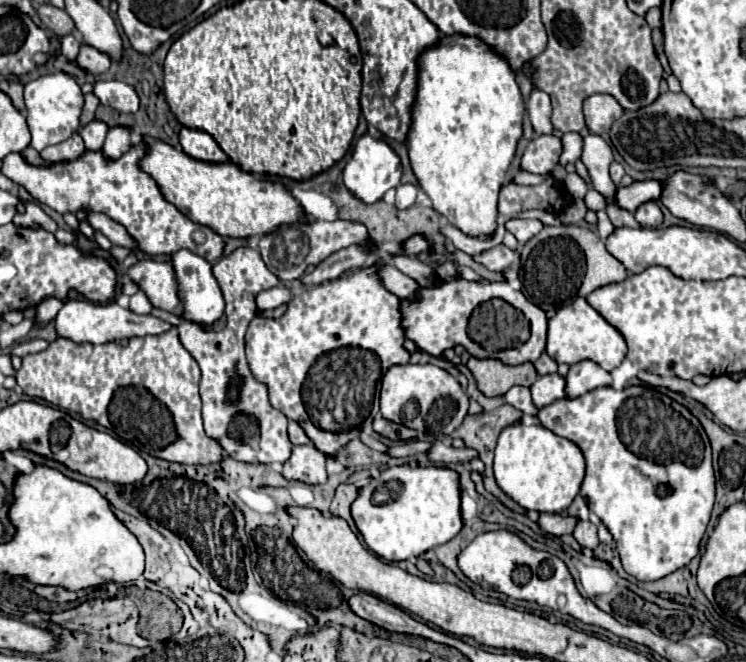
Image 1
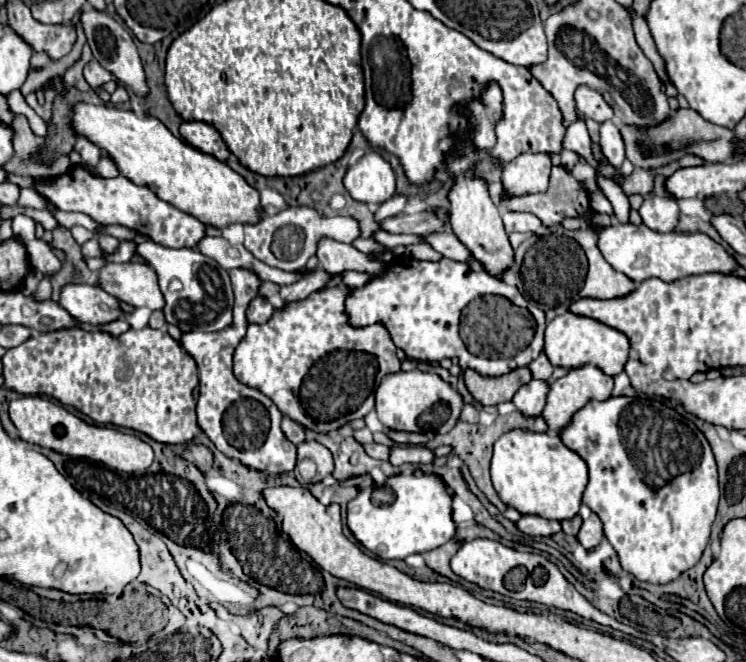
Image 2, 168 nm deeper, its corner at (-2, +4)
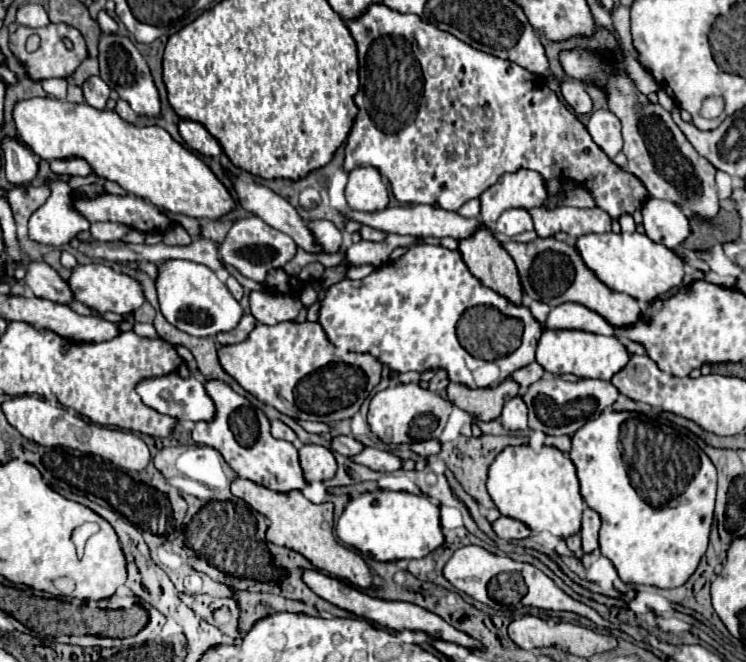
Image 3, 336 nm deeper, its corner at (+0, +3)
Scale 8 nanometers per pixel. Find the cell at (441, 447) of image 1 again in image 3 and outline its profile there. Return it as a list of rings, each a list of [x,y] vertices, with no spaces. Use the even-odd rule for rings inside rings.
[[[366,447],[360,455],[356,455],[352,459],[360,465],[366,465],[366,467],[370,467],[374,471],[382,471],[382,473],[398,471],[404,465],[404,461],[400,457],[396,457],[394,453],[384,451],[384,449],[372,449],[372,447]]]

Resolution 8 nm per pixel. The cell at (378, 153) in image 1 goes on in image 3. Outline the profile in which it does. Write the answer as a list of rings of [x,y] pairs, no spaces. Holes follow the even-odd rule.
[[[356,167],[348,175],[346,201],[354,211],[380,211],[388,205],[388,185],[376,167]]]

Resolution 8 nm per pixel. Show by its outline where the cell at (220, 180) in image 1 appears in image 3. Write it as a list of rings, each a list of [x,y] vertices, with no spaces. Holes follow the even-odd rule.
[[[34,97],[16,103],[14,123],[18,135],[40,159],[52,161],[52,159],[66,159],[66,157],[82,157],[92,165],[96,175],[116,181],[128,193],[144,197],[156,207],[166,209],[170,213],[180,213],[194,219],[220,219],[226,213],[234,211],[236,207],[236,199],[230,195],[224,183],[214,175],[214,171],[190,149],[174,141],[170,133],[158,125],[140,127],[134,123],[126,123],[126,119],[122,119],[116,111],[108,111],[108,109],[98,111],[96,107],[90,107],[86,103],[70,103],[70,101],[60,101],[56,97]]]

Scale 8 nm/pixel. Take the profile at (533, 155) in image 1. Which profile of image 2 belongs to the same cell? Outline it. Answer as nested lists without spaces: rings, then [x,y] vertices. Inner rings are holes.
[[[520,154],[502,168],[502,198],[546,192],[550,166],[550,154]]]

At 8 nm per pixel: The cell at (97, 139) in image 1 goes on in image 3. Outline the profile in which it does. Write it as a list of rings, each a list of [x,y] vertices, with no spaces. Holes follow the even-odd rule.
[[[54,159],[50,161],[50,169],[56,175],[80,175],[86,177],[90,175],[90,163],[86,163],[86,159]]]

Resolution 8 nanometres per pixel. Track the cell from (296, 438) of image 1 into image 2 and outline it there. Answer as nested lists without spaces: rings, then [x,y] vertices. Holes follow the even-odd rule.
[[[284,416],[282,418],[282,432],[284,432],[284,436],[292,442],[292,444],[300,444],[300,442],[304,442],[304,428],[298,424],[298,422],[294,422],[292,418],[288,418],[288,416]]]

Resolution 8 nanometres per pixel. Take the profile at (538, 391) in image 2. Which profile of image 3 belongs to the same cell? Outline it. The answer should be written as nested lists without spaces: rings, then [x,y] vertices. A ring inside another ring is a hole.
[[[516,395],[514,399],[510,399],[500,415],[500,421],[506,429],[526,429],[528,427],[528,407],[522,399],[522,395]]]

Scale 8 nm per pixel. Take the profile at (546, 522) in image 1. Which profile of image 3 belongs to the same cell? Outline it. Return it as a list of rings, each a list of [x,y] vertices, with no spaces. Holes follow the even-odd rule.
[[[500,517],[498,521],[492,523],[496,535],[500,539],[506,539],[506,541],[512,541],[512,539],[526,539],[530,537],[530,527],[526,527],[522,521],[518,519],[510,519],[510,517]]]

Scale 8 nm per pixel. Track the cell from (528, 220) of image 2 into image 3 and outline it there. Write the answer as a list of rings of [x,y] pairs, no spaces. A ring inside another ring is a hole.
[[[508,209],[500,215],[500,219],[494,225],[494,231],[506,237],[512,237],[524,231],[532,231],[532,229],[534,229],[532,217],[528,215],[526,209]]]

